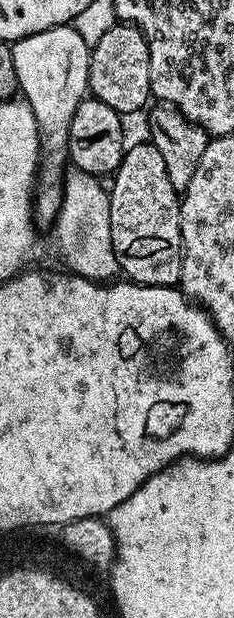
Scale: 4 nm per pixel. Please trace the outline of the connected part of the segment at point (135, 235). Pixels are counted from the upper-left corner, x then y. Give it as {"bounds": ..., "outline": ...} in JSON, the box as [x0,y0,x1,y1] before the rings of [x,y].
{"bounds":[109,142,183,288],"outline":[[[150,142],[135,144],[126,149],[119,168],[113,173],[109,184],[111,209],[111,245],[115,258],[119,261],[119,272],[128,281],[136,284],[148,284],[158,288],[169,288],[179,284],[181,266],[183,265],[183,239],[181,238],[181,222],[179,221],[180,193],[173,190],[169,183],[169,173],[165,170],[165,162],[157,151],[157,146]]]}

